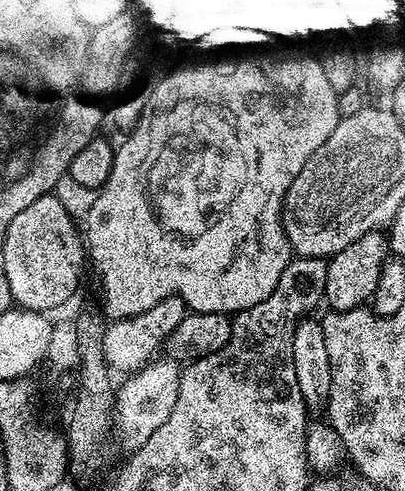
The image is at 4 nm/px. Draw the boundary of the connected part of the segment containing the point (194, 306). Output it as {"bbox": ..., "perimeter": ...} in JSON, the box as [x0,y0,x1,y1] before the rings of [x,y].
{"bbox":[85,23,341,321],"perimeter":[[[221,23],[194,46],[195,65],[172,68],[166,77],[160,79],[157,87],[151,91],[139,126],[122,138],[123,146],[115,153],[115,162],[107,173],[107,182],[98,190],[97,201],[85,218],[85,253],[90,268],[92,265],[99,276],[99,285],[103,288],[103,309],[111,321],[141,315],[170,297],[179,297],[192,313],[234,315],[273,295],[285,267],[293,260],[293,250],[283,230],[283,200],[293,179],[297,179],[301,172],[301,167],[305,167],[321,143],[333,135],[341,110],[340,94],[333,91],[318,56],[302,57],[299,53],[286,53],[283,49],[274,49],[271,44],[272,38],[261,31],[239,27],[234,23]]]}

